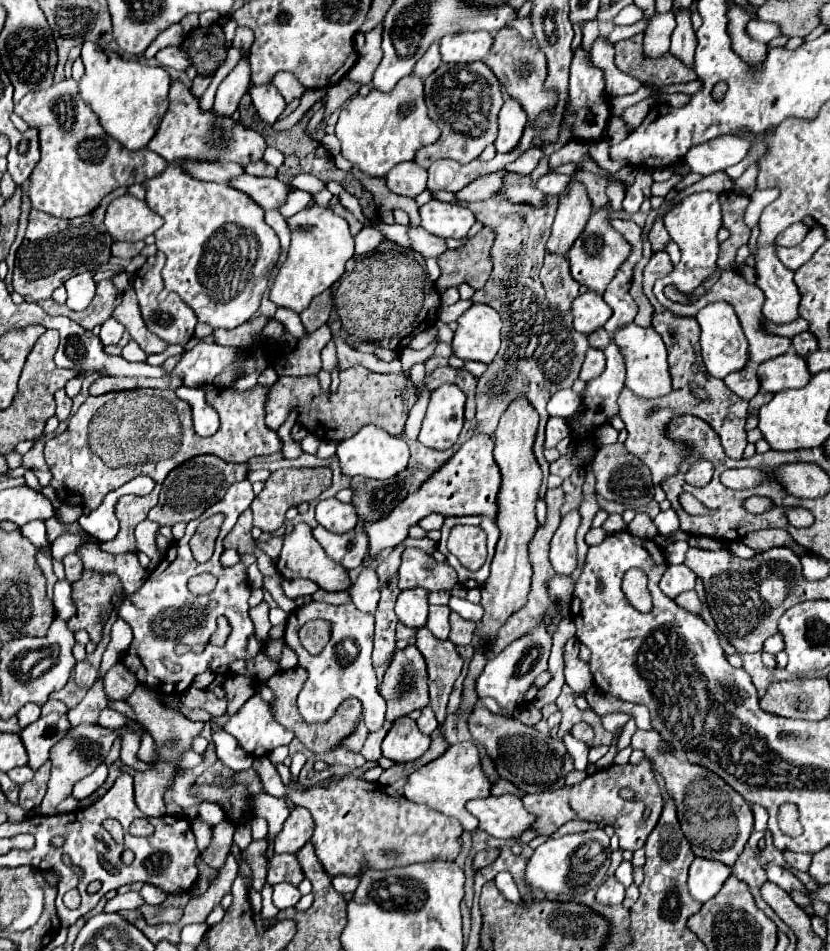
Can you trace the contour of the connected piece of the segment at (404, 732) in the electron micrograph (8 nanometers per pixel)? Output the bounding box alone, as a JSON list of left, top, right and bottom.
[382,717,430,763]

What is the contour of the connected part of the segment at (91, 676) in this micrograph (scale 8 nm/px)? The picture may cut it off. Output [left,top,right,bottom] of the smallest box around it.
[74,661,98,689]

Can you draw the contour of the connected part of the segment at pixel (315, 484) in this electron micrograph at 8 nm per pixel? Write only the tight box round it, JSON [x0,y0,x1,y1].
[250,467,332,533]

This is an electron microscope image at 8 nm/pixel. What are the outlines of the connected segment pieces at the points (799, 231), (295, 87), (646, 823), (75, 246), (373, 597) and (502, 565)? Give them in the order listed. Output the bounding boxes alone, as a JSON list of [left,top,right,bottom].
[[778,223,808,247],[272,73,306,103],[522,759,664,851],[12,189,124,303],[348,565,380,613],[474,399,542,651]]

